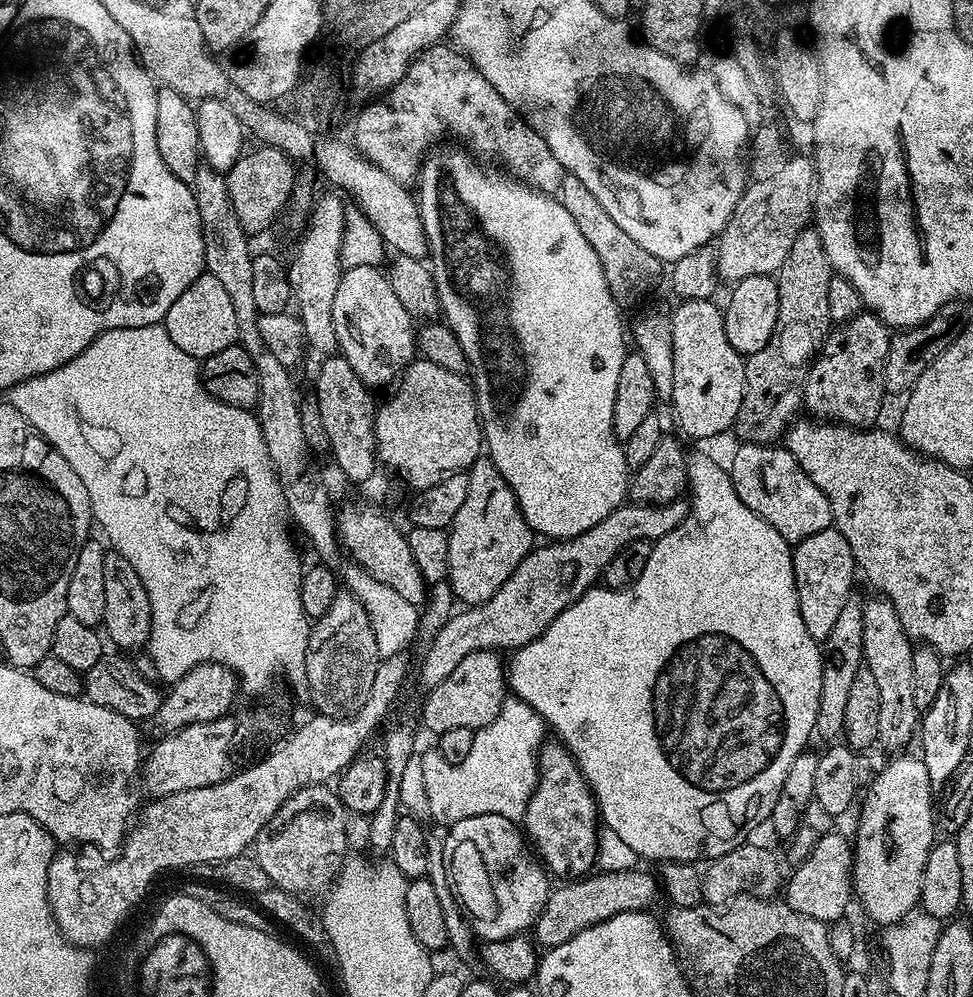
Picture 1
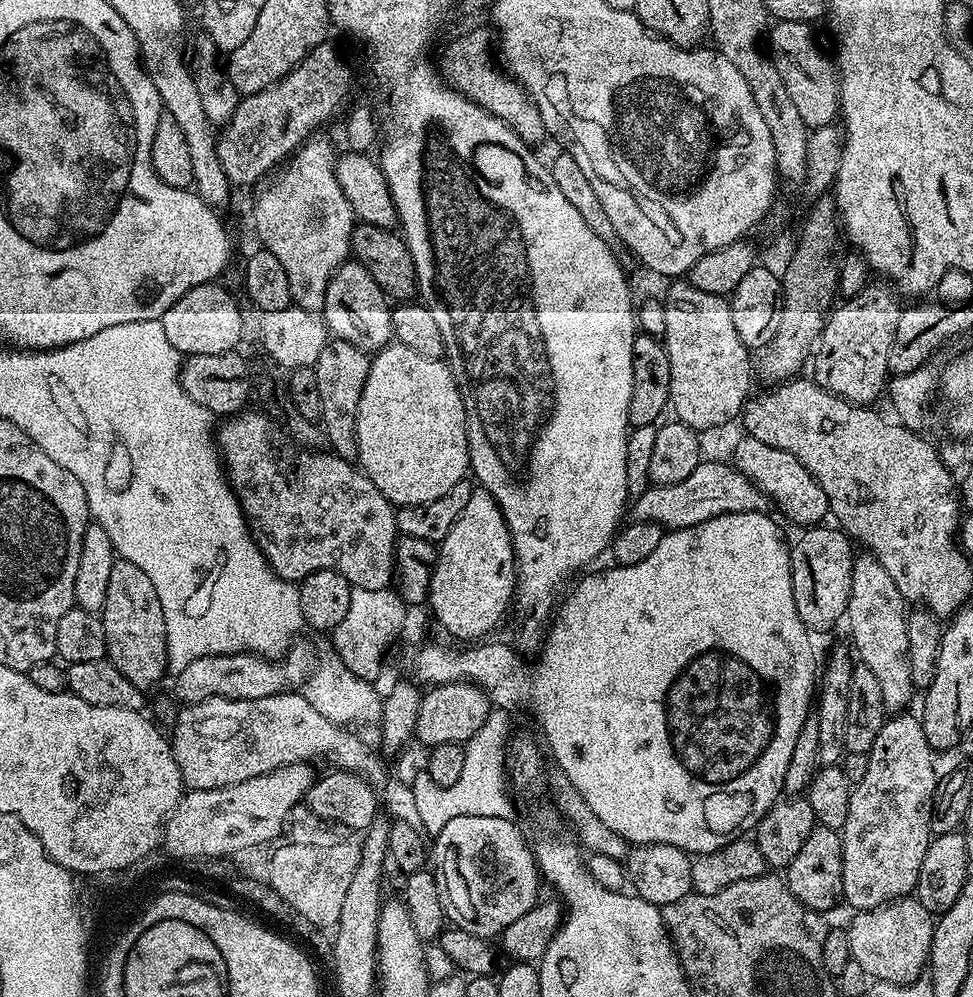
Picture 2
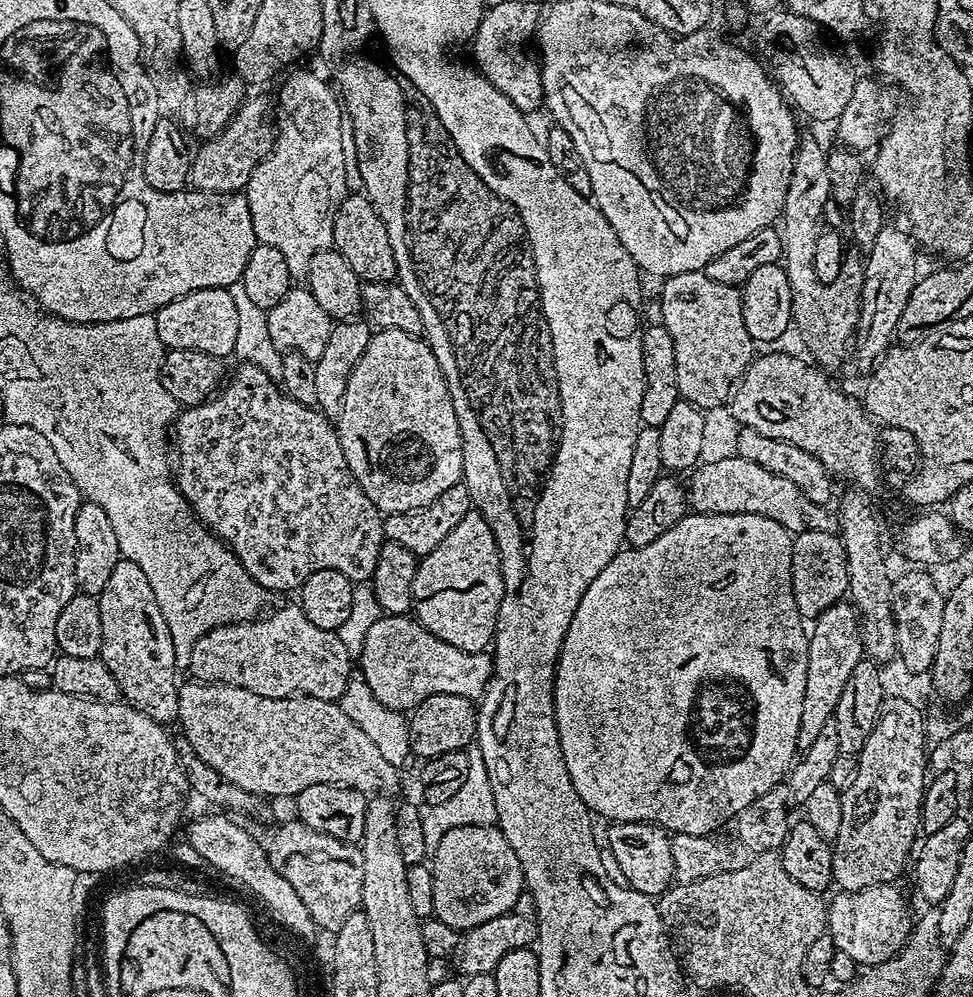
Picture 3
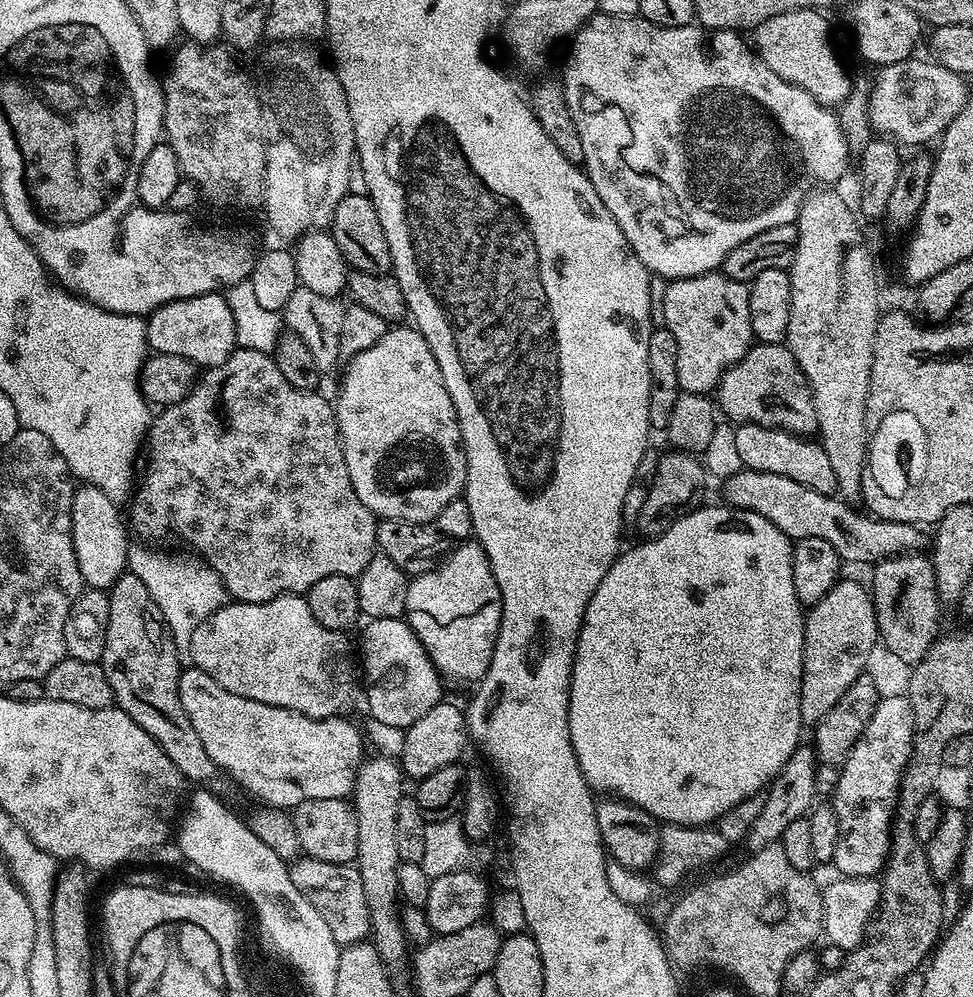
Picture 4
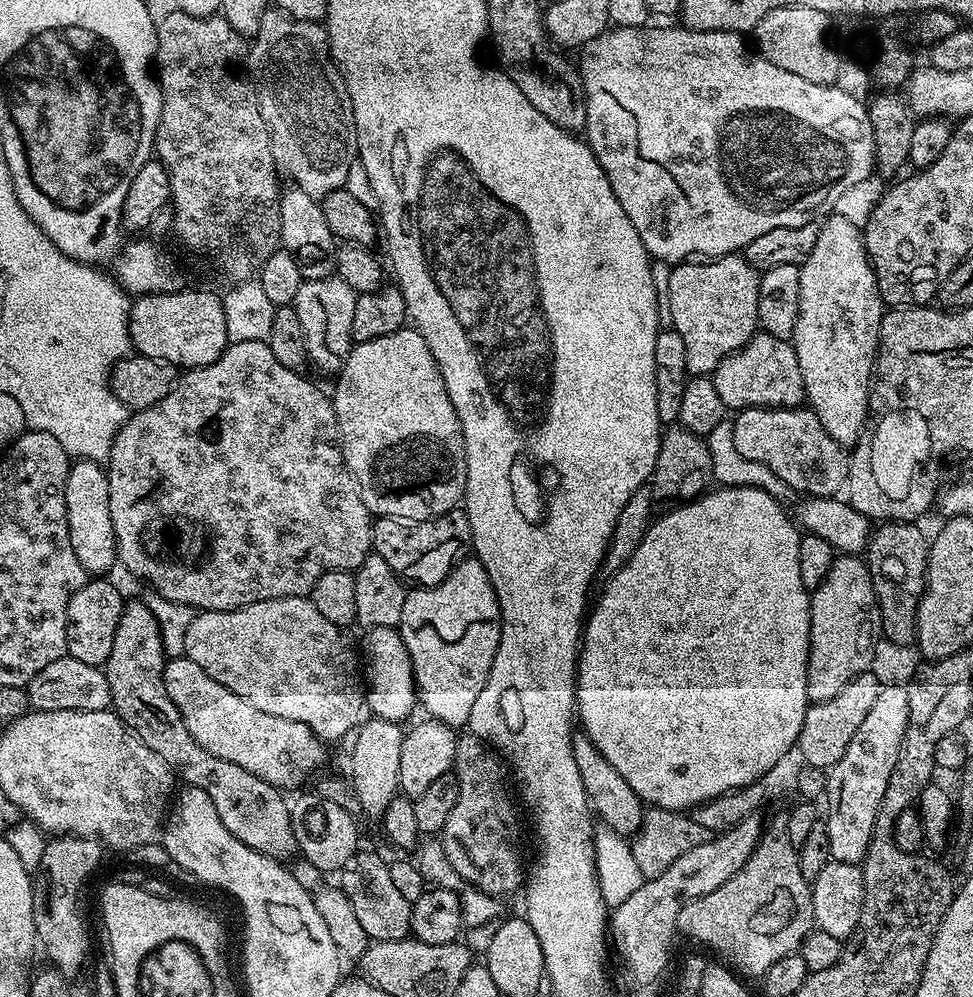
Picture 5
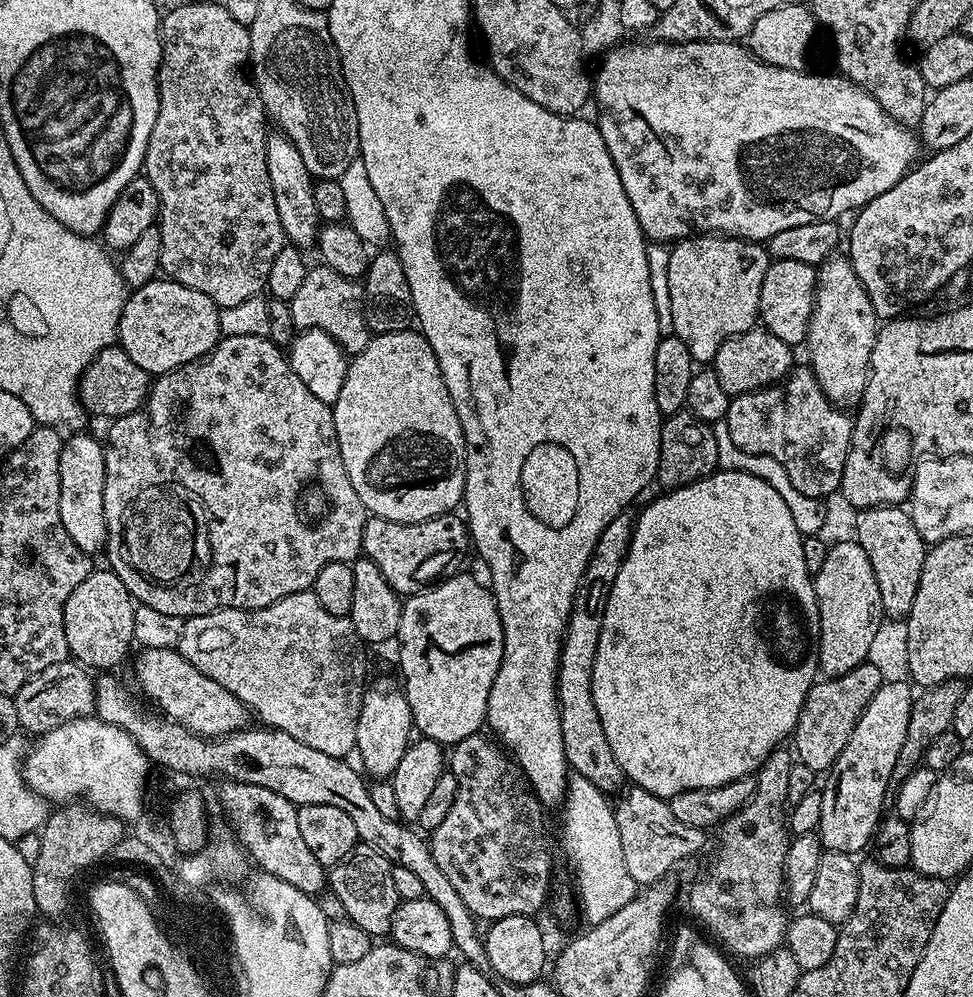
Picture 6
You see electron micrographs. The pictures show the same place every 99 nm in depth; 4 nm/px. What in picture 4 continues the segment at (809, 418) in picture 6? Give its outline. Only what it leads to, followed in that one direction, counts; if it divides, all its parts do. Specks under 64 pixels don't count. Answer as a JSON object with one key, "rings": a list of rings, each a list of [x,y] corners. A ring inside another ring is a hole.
{"rings":[[[740,422],[735,425],[735,430],[734,446],[745,469],[767,470],[782,474],[786,478],[794,478],[794,482],[802,482],[802,486],[818,490],[818,494],[831,496],[836,492],[834,466],[830,466],[826,450],[815,439],[796,436],[793,432],[783,432],[780,428],[767,428],[761,424]]]}

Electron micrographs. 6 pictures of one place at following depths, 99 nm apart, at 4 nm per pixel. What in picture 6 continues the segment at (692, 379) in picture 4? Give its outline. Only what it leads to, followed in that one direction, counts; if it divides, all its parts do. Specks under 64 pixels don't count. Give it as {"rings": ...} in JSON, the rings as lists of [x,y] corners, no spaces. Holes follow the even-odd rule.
{"rings":[[[697,234],[671,245],[670,270],[666,274],[666,282],[670,286],[672,332],[682,342],[686,342],[686,350],[690,350],[693,361],[715,361],[722,342],[750,330],[757,323],[762,278],[766,278],[769,263],[768,249],[763,243],[729,238],[723,234]]]}

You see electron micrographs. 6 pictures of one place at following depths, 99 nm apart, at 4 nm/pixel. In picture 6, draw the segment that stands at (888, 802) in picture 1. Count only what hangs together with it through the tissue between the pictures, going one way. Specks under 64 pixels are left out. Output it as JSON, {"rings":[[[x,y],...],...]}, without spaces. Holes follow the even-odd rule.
{"rings":[[[908,680],[885,682],[878,694],[870,698],[870,706],[862,710],[862,718],[858,718],[858,726],[854,726],[854,734],[850,734],[850,742],[846,742],[846,750],[838,754],[834,766],[827,773],[828,781],[822,785],[822,818],[818,835],[820,843],[830,852],[846,852],[857,854],[864,847],[873,843],[876,828],[885,815],[884,799],[889,799],[890,788],[893,783],[892,771],[898,762],[898,754],[902,754],[902,746],[906,742],[906,730],[910,726],[910,714],[914,688]]]}

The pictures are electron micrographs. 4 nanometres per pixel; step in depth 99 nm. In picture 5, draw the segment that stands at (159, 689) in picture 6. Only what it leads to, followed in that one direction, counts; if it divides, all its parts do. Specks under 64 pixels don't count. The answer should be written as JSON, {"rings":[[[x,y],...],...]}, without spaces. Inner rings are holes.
{"rings":[[[185,655],[169,659],[164,666],[164,685],[166,694],[170,694],[170,702],[178,706],[182,714],[182,722],[186,722],[186,730],[194,734],[194,742],[202,746],[202,750],[210,750],[214,758],[226,758],[226,762],[234,762],[234,766],[242,766],[242,770],[250,770],[262,782],[270,782],[270,786],[281,790],[296,788],[304,784],[312,776],[315,768],[320,768],[328,760],[325,741],[320,740],[302,722],[290,722],[290,718],[278,718],[278,714],[266,714],[266,710],[258,710],[258,706],[250,706],[246,698],[238,698],[222,682],[214,682],[198,662],[190,662]]]}

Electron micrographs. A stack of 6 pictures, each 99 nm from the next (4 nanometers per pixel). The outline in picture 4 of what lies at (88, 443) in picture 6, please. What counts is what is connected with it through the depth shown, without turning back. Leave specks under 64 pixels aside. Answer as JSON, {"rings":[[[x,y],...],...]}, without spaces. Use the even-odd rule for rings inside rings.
{"rings":[[[93,484],[77,487],[72,494],[72,541],[78,558],[78,570],[85,585],[92,590],[111,589],[112,583],[128,567],[129,529],[120,517],[117,501],[106,498]]]}

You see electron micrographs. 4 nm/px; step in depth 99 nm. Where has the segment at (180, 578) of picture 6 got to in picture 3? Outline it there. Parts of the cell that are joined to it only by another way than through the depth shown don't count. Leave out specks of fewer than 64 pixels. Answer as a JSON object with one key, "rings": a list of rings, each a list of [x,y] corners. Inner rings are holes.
{"rings":[[[244,364],[238,368],[240,369],[233,376],[231,373],[230,379],[212,399],[193,408],[184,408],[174,421],[174,452],[175,455],[176,452],[180,455],[178,487],[187,498],[188,505],[203,524],[207,524],[215,535],[235,551],[246,574],[250,574],[250,578],[254,578],[254,582],[261,584],[269,593],[292,591],[295,593],[302,588],[312,574],[320,570],[336,570],[353,582],[371,581],[385,541],[384,516],[374,506],[374,502],[370,502],[370,498],[366,498],[362,486],[358,486],[358,482],[346,462],[346,454],[342,454],[340,433],[334,427],[333,421],[315,407],[308,407],[296,402],[294,398],[287,395],[277,381],[268,377],[258,366]]]}

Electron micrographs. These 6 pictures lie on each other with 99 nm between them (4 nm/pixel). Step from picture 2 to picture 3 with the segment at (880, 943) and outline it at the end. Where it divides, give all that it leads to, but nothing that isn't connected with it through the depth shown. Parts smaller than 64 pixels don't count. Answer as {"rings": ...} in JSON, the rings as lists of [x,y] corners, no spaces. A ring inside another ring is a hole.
{"rings":[[[895,883],[868,886],[866,890],[858,892],[840,892],[827,905],[828,926],[827,935],[831,936],[836,944],[836,951],[850,954],[857,966],[875,966],[893,960],[904,949],[910,940],[914,927],[914,915],[908,909],[908,900],[896,889]]]}

